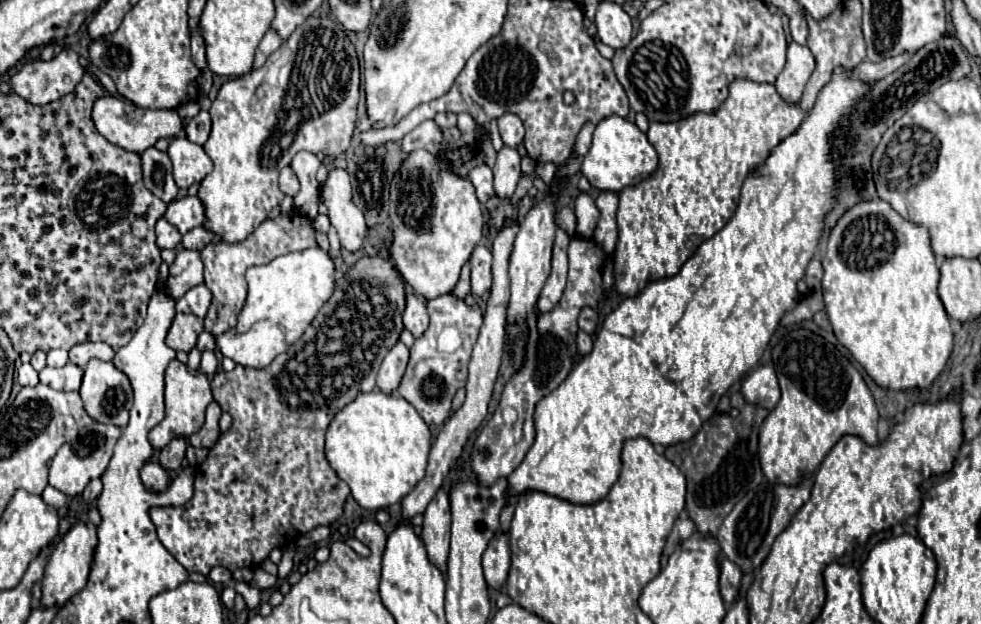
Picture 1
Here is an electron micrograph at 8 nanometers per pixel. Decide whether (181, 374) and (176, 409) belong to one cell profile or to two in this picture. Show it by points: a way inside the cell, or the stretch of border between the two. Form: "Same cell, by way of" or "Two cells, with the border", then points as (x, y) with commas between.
Same cell, by way of (185, 400)

